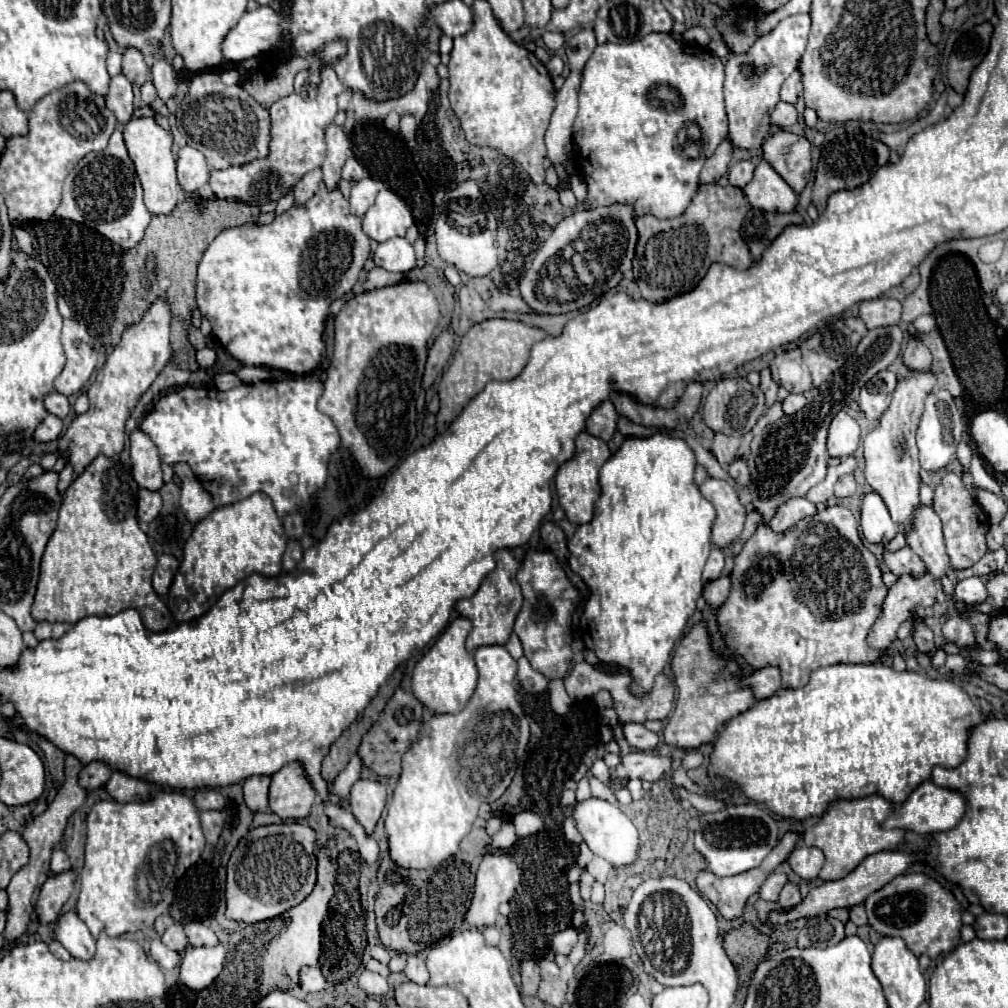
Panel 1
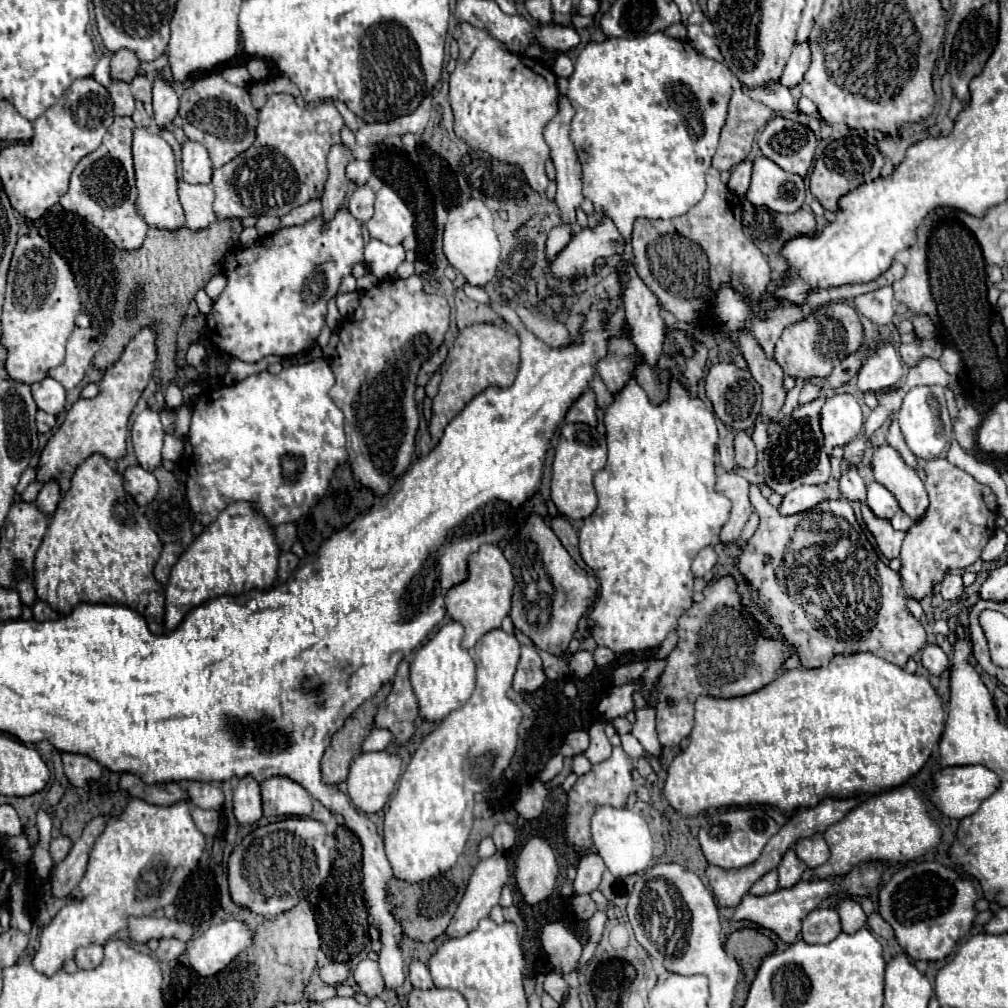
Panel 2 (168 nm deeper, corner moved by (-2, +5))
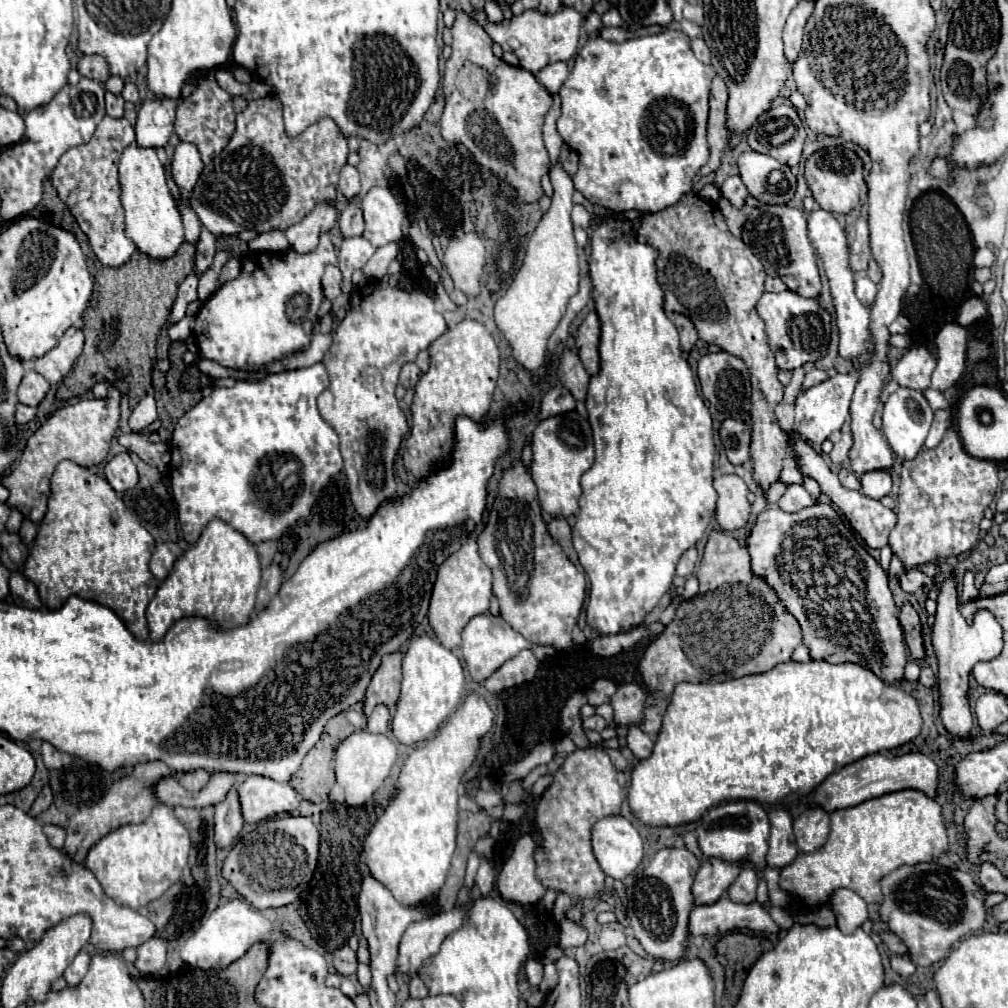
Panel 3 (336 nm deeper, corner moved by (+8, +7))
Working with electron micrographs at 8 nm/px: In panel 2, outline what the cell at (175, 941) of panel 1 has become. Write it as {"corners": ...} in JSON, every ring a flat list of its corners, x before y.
{"corners":[[164,938,160,940,160,946,156,950,156,958,160,962,172,962,178,956,182,956,186,950,186,944,182,940,174,940,174,938]]}

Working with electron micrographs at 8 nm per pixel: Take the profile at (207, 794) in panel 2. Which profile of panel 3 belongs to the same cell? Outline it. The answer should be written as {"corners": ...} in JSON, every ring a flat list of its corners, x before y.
{"corners":[[198,770,198,772,186,772,186,774,178,776,178,782,186,790,190,790,190,792,200,792,208,784,208,780,210,780,210,774,202,772,202,770]]}

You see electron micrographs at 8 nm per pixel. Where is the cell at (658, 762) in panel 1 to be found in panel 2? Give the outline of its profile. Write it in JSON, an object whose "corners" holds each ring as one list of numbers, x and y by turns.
{"corners":[[622,746,612,750,612,756,600,764,594,764,588,774,578,776,578,782,568,792,566,802,566,816,564,816,564,830,566,830,566,842,572,846,578,854,586,856,592,852,592,834,590,834,590,818,596,810,596,806,616,806,624,808,628,794,630,794,630,772,634,768,634,760,622,750]]}

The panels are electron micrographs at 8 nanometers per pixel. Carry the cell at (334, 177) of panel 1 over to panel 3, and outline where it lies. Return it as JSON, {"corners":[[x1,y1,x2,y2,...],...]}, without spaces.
{"corners":[[330,200,318,202,314,210,298,224,286,230,288,242,296,252,310,252,318,244,318,236,330,230,338,220,338,210]]}

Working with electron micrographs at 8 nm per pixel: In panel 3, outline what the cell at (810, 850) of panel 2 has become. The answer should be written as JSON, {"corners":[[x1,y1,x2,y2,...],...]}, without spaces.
{"corners":[[808,808,794,820,794,838,800,852,816,852,828,836,830,814,820,808]]}

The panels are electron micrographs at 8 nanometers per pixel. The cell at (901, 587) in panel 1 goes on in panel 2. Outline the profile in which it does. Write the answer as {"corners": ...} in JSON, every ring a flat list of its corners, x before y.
{"corners":[[946,458,928,460,924,474,924,486,930,500,928,514,908,528,900,550,900,578,904,592,916,600,922,600,928,592,932,592,948,570,966,568,980,558,994,532,998,516,996,494,986,490,974,476,950,464]]}

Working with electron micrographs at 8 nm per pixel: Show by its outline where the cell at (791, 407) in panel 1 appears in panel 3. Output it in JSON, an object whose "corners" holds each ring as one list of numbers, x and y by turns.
{"corners":[[814,368,814,370,810,370,810,372,806,374,806,378,804,378,804,384,802,384,802,390,808,390,808,388,812,388,812,386,820,384,820,382,824,382,826,378,828,378,828,376,826,376,826,372,822,372,822,370]]}

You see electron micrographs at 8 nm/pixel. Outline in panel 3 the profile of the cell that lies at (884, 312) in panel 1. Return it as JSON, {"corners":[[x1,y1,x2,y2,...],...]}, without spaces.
{"corners":[[860,274,860,276,854,278,854,286,856,286,856,298,864,306,872,306,874,298,876,298,876,284,868,276]]}

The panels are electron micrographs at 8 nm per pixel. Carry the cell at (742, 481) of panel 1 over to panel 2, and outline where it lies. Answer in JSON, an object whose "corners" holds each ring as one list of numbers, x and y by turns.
{"corners":[[744,430,736,434,734,450,736,450,736,464,740,468,752,468,756,464,756,446]]}

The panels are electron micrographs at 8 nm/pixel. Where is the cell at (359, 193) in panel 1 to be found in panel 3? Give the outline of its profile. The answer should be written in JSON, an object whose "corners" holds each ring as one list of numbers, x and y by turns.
{"corners":[[352,198,348,202,348,206,340,212,340,230,344,234,344,238,350,236,360,236,364,232,364,218,362,218,362,210,358,204,358,198]]}

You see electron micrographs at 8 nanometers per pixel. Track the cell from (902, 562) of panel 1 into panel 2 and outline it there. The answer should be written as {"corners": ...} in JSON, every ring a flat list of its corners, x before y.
{"corners":[[862,504,862,518,864,518,868,530,874,534,880,552,888,560,898,558,900,556,900,546,902,546,902,540,904,540,904,532,894,530,888,520,876,518,876,514,872,514,872,510,868,508,868,504]]}

